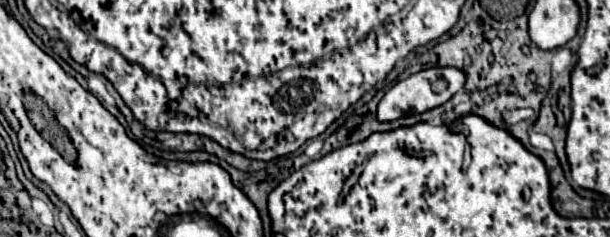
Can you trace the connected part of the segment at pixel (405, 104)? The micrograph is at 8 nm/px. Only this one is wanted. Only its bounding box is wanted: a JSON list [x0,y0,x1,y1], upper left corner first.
[377,67,465,121]

